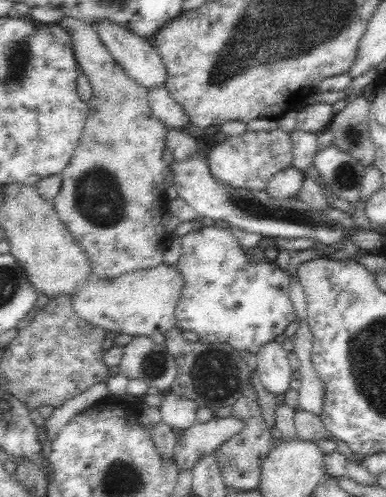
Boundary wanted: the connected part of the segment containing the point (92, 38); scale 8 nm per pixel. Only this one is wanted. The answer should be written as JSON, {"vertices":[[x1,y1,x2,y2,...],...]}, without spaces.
{"vertices":[[67,16,59,20,58,25,72,38,76,61,91,82,92,97,87,101,89,114,79,146,61,172,61,190,53,202,57,215,87,254,94,278,112,279,121,274,159,266,170,244,169,232,161,224,163,194,170,187,165,180,170,172,162,161,168,127,152,113,148,90,137,85,117,65,93,25]]}

